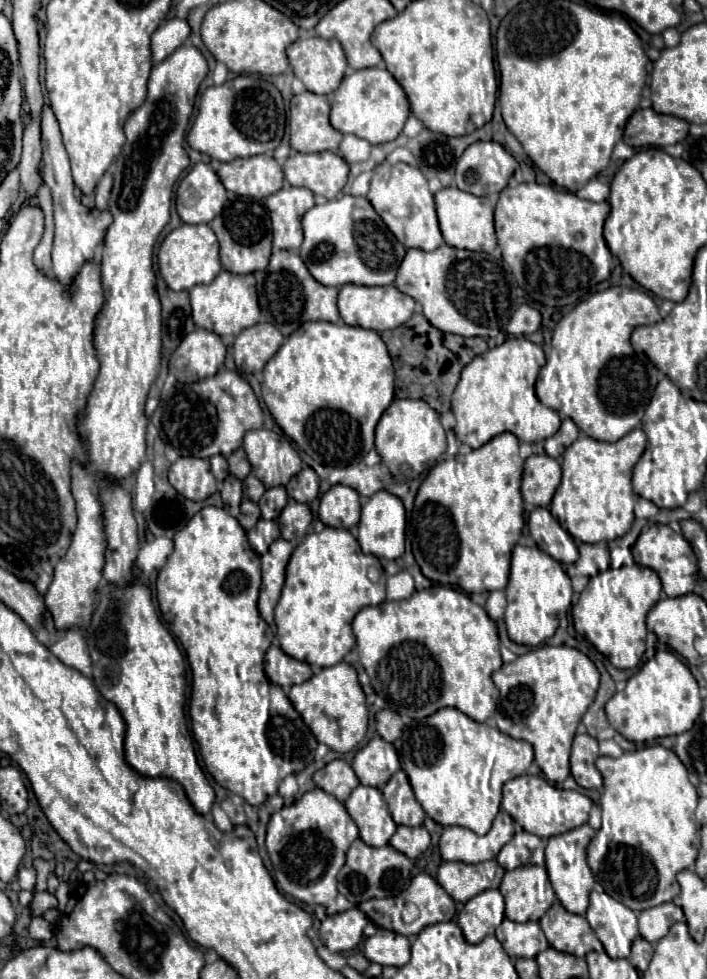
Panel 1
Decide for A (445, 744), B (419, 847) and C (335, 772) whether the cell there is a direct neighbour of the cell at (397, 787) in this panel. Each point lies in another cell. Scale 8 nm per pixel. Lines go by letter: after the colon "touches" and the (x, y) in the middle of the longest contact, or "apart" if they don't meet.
A: touches (413, 791)
B: touches (410, 825)
C: apart

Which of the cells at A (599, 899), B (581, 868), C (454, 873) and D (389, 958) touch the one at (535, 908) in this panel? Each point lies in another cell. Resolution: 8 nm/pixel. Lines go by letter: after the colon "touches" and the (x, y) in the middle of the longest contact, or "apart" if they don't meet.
A: apart
B: touches (550, 882)
C: touches (502, 879)
D: apart

